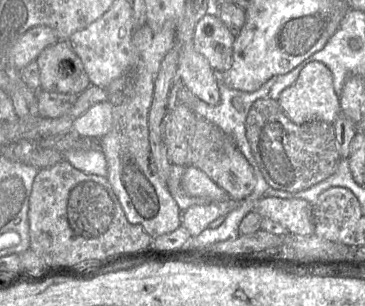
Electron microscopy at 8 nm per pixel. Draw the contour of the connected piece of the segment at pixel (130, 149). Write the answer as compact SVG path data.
M167 21L160 29L153 29L145 24L134 30L132 63L105 88L107 101L112 106L113 124L111 130L99 139L107 161L107 179L127 220L131 224L141 225L151 238L176 230L182 222L182 211L151 161L148 127L155 78L162 60L174 45L175 25L174 21Z

